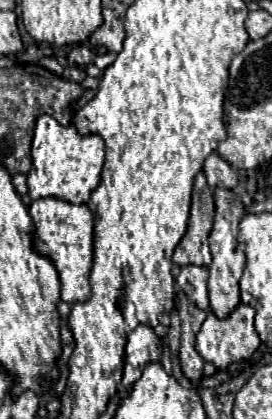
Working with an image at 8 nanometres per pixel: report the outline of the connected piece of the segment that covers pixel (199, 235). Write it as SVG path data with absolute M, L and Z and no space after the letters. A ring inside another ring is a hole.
M197 173L195 185L193 185L193 199L191 199L191 213L189 213L189 225L175 247L173 263L179 267L183 265L197 265L208 267L212 262L208 237L213 227L215 217L215 203L213 203L213 191L209 189L205 175Z

